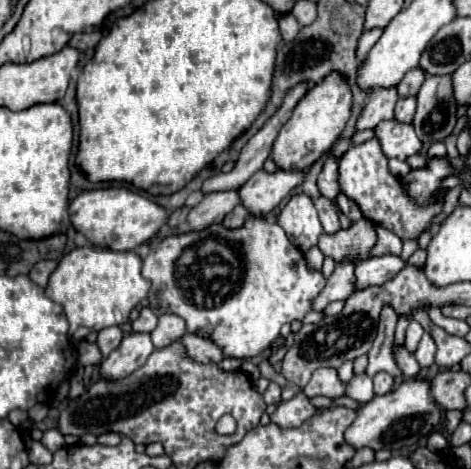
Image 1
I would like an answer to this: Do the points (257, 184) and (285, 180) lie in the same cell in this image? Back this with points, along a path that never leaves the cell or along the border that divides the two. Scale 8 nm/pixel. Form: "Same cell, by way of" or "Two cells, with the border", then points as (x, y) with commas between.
Same cell, by way of (271, 184)

